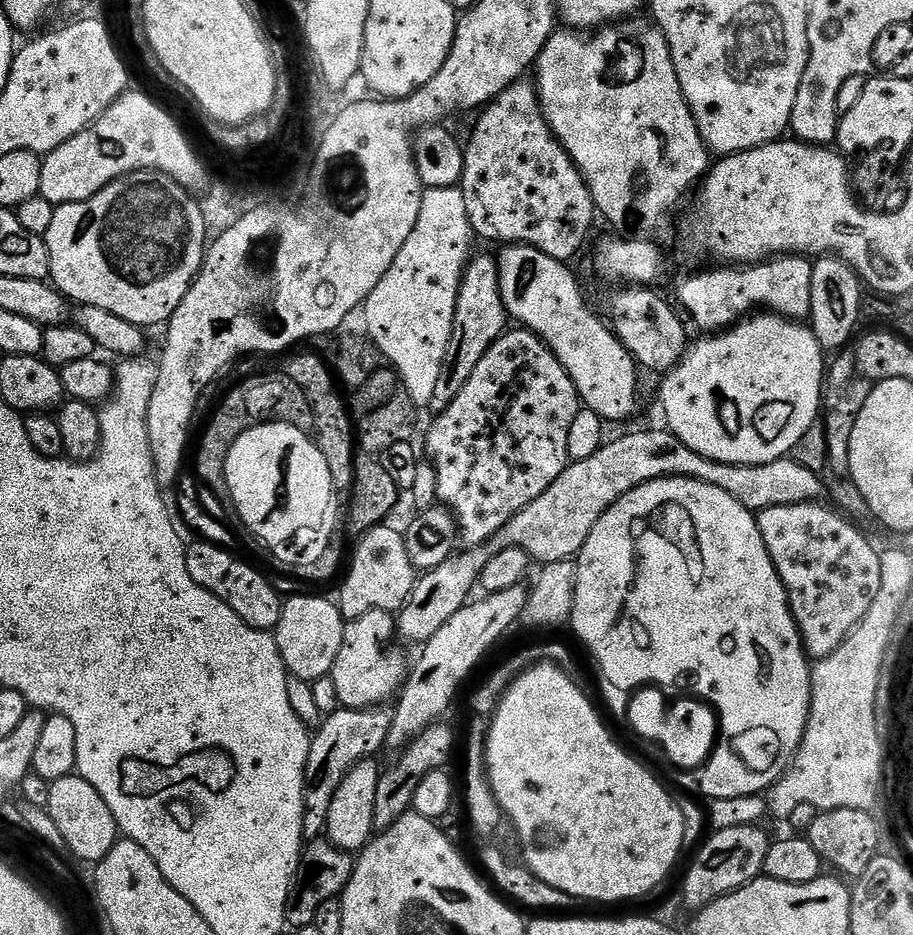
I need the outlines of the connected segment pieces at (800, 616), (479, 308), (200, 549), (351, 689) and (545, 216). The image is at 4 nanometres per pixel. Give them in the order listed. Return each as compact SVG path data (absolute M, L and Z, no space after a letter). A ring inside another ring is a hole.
M824 502L774 506L759 513L758 519L766 550L788 592L804 649L812 658L834 654L874 602L882 583L880 552L872 549L848 516Z
M473 255L464 270L464 277L460 279L458 302L456 303L456 325L452 328L452 344L454 355L450 360L450 371L447 373L446 382L434 386L434 398L430 408L433 413L445 412L460 393L460 385L465 384L474 374L474 366L482 362L486 350L505 331L510 317L500 297L500 269L497 261L488 256Z
M211 542L189 543L186 548L186 570L190 570L190 578L198 582L208 592L213 592L238 618L242 618L251 628L261 630L275 629L280 620L282 596L272 589L272 584L256 568L251 568L244 560L239 560L236 554L225 550Z
M367 612L359 616L357 620L345 623L342 646L338 650L338 658L330 673L332 688L336 691L337 698L341 700L339 703L343 707L369 710L368 708L374 707L375 704L388 699L391 701L397 695L398 689L406 679L406 664L404 668L403 658L392 649L392 636L394 640L397 632L398 624L391 612Z
M528 78L515 80L477 116L480 117L468 136L468 144L466 140L463 145L464 165L458 185L473 233L479 239L481 236L484 240L493 240L496 246L528 244L550 258L572 262L592 228L592 219L597 219L596 203L575 162L548 127L535 83Z

